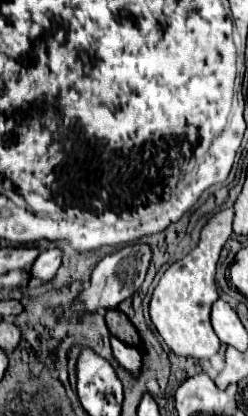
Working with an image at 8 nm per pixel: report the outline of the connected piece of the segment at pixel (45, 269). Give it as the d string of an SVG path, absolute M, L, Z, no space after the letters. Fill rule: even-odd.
M50 247L38 255L34 267L30 269L30 275L40 281L50 281L56 275L60 263L62 263L62 249Z

